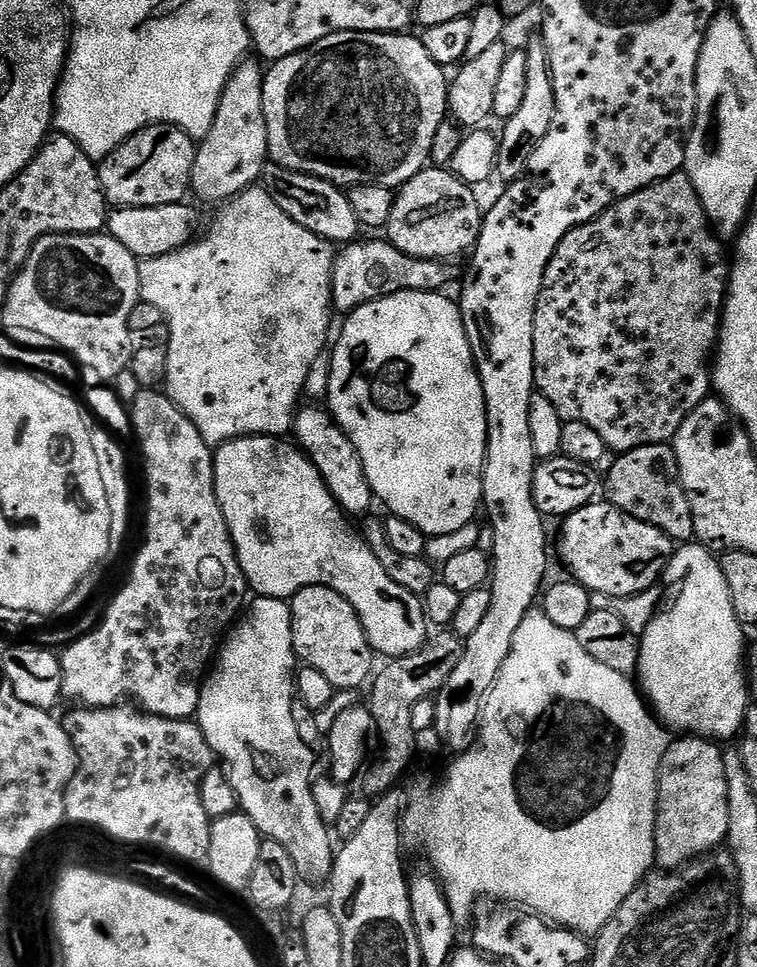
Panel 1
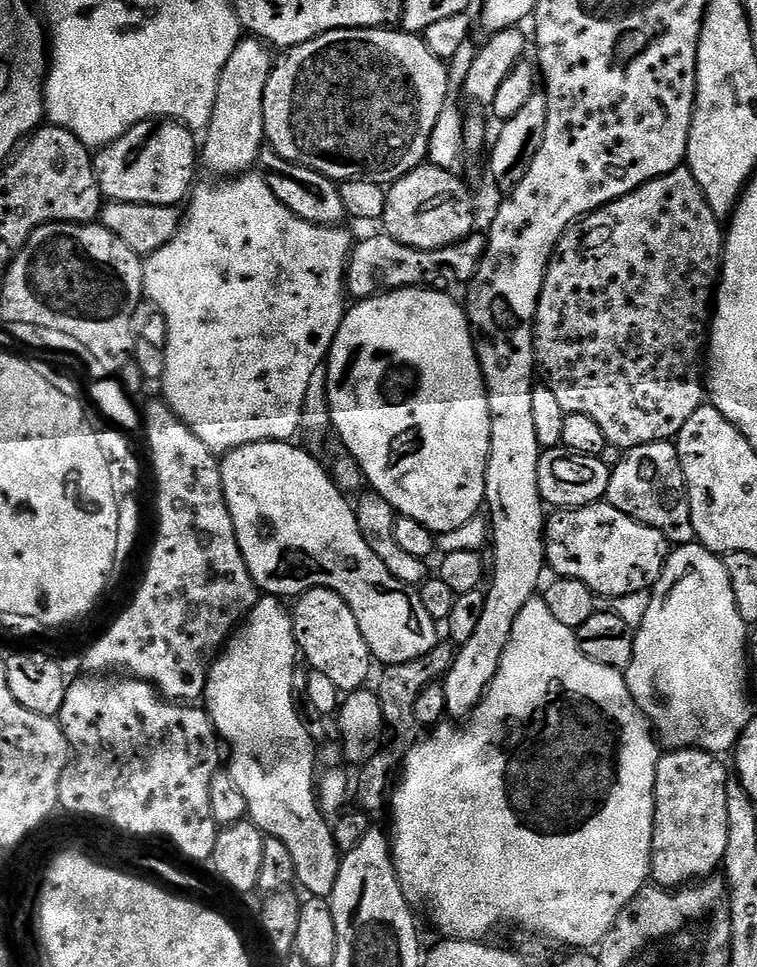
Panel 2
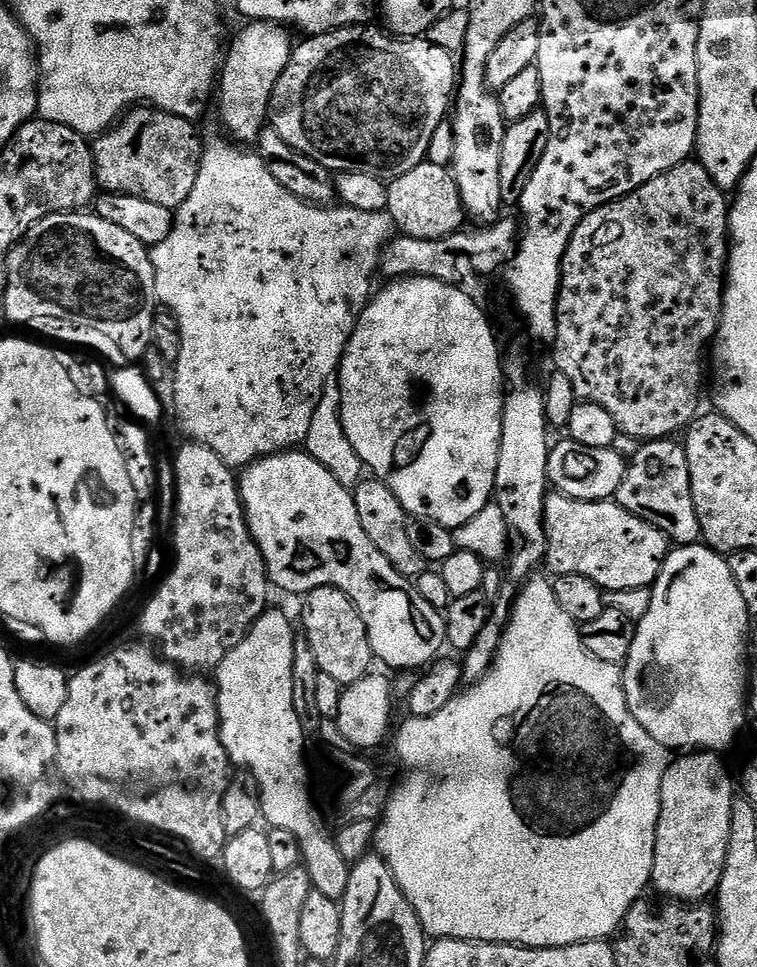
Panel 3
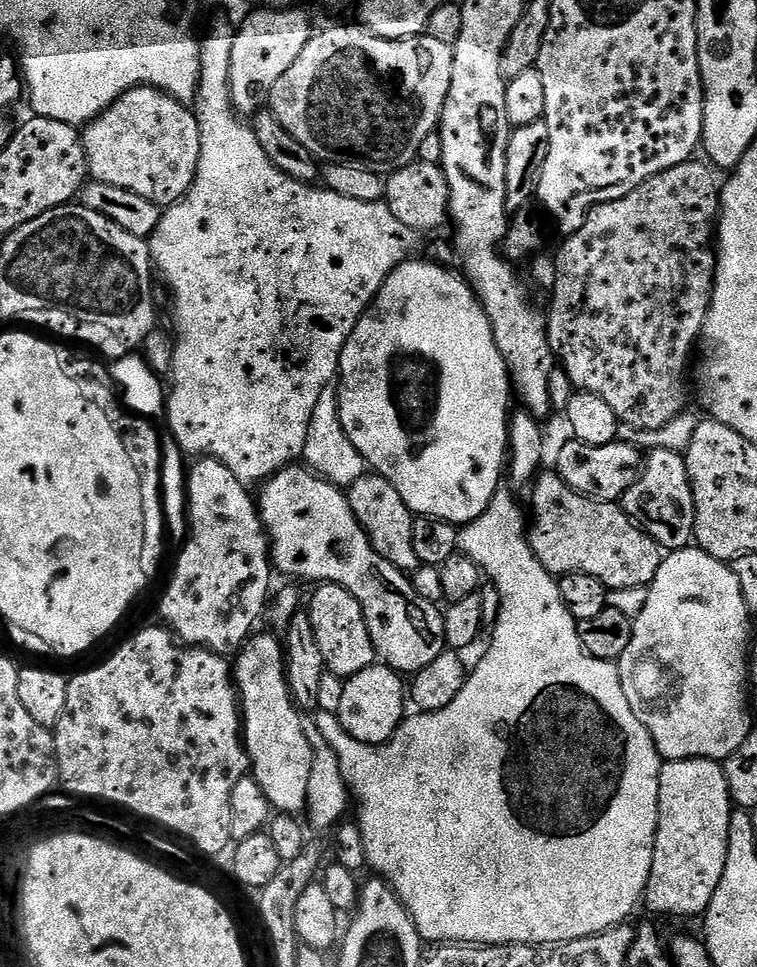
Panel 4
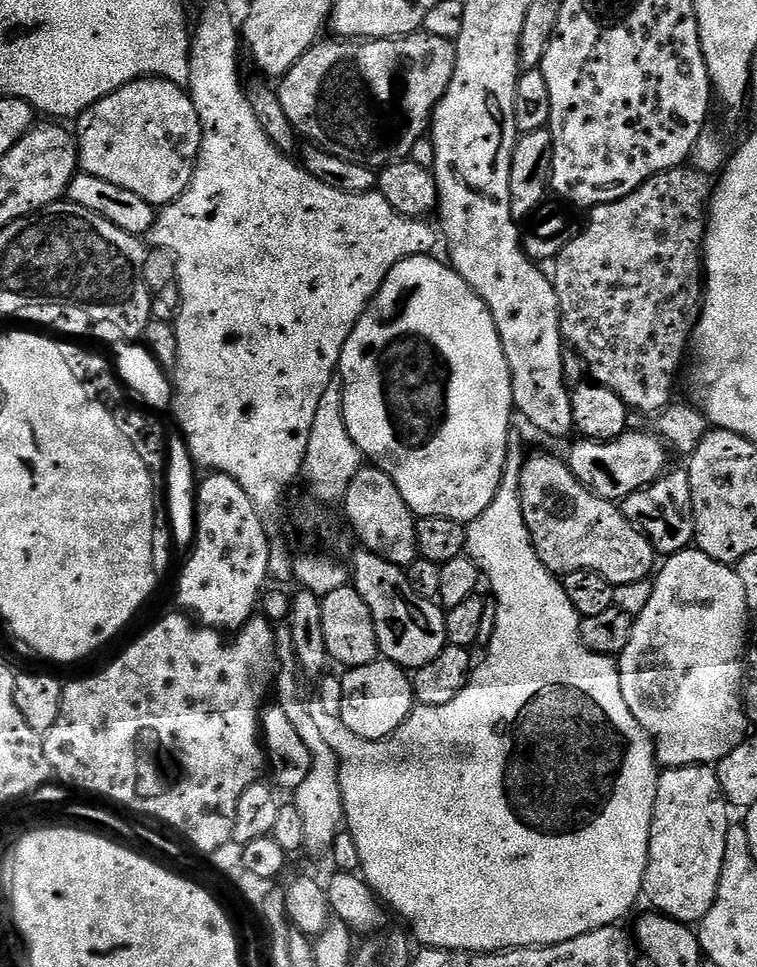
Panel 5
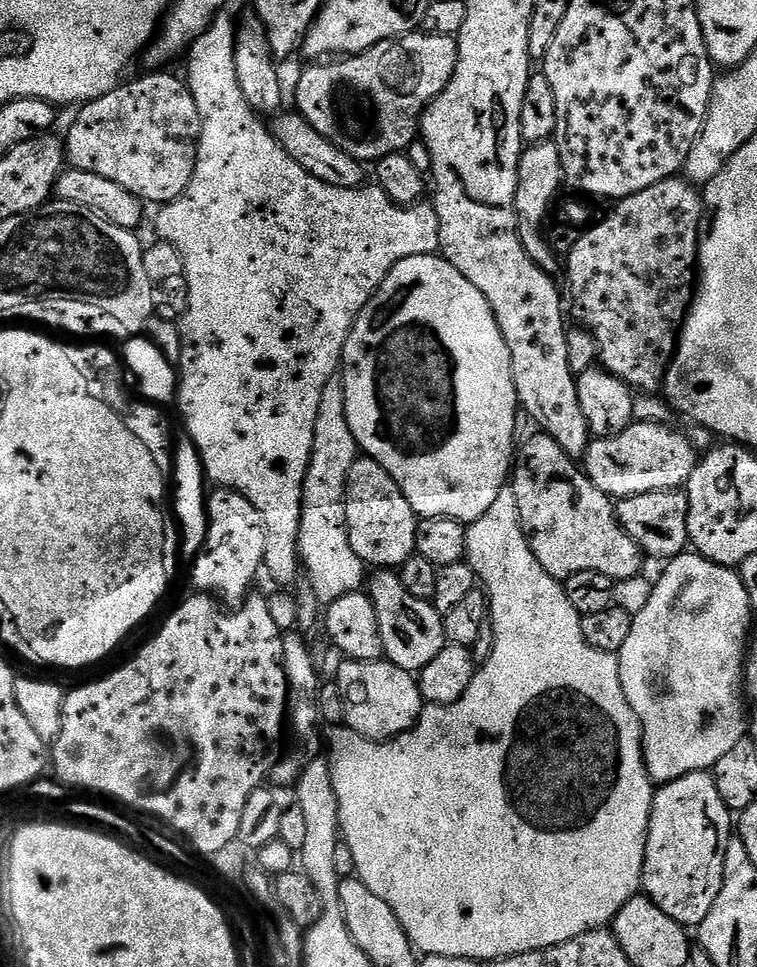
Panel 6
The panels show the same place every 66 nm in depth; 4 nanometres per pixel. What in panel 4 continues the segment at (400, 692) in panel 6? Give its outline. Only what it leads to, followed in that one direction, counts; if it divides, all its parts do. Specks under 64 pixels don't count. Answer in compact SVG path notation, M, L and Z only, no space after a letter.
M377 662L358 674L344 680L342 690L342 706L338 718L350 738L358 738L358 742L367 744L386 744L396 735L397 728L405 719L406 684L401 673L389 668L383 662Z

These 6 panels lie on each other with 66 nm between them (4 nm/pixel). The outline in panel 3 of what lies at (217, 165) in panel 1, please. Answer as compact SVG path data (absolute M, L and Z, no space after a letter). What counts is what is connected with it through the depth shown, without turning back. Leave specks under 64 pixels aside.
M254 20L245 23L245 28L232 40L232 45L227 45L226 55L222 60L222 71L218 76L218 100L220 96L220 120L233 141L248 146L259 141L260 131L269 123L272 91L292 57L294 47L293 33L283 24L271 24L265 20Z

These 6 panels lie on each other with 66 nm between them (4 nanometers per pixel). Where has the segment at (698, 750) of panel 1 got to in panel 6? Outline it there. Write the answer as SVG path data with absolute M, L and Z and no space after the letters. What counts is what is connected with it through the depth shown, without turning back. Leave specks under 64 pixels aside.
M711 771L686 774L682 778L672 780L669 784L661 784L655 789L648 823L646 838L646 854L644 855L643 895L674 918L674 922L683 924L685 929L699 929L700 923L710 914L714 902L718 902L718 894L722 890L724 863L726 862L726 846L734 836L734 816L728 811L726 802L722 802L722 794L718 794L718 786L714 786Z

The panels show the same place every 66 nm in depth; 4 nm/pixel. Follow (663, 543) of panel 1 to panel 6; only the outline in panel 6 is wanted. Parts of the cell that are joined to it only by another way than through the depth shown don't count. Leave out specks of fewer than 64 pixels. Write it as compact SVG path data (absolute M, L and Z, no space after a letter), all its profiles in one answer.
M535 434L524 445L521 443L518 448L518 455L514 460L514 467L510 472L510 486L514 490L514 498L518 502L518 514L520 515L520 525L524 528L524 534L528 538L528 545L534 554L534 558L538 558L538 562L542 566L542 570L546 570L546 574L550 574L558 581L565 581L569 576L574 574L582 574L583 572L597 572L598 574L606 574L612 580L625 580L626 578L634 578L641 575L640 560L642 561L642 553L640 547L634 542L634 538L630 538L630 534L626 534L626 530L620 525L620 520L616 517L616 509L614 507L613 497L606 495L602 490L598 490L598 486L594 486L594 482L588 479L587 472L583 471L581 465L577 463L573 457L566 454L566 450L562 450L562 446L558 446L558 442L554 442L554 438L543 434Z

